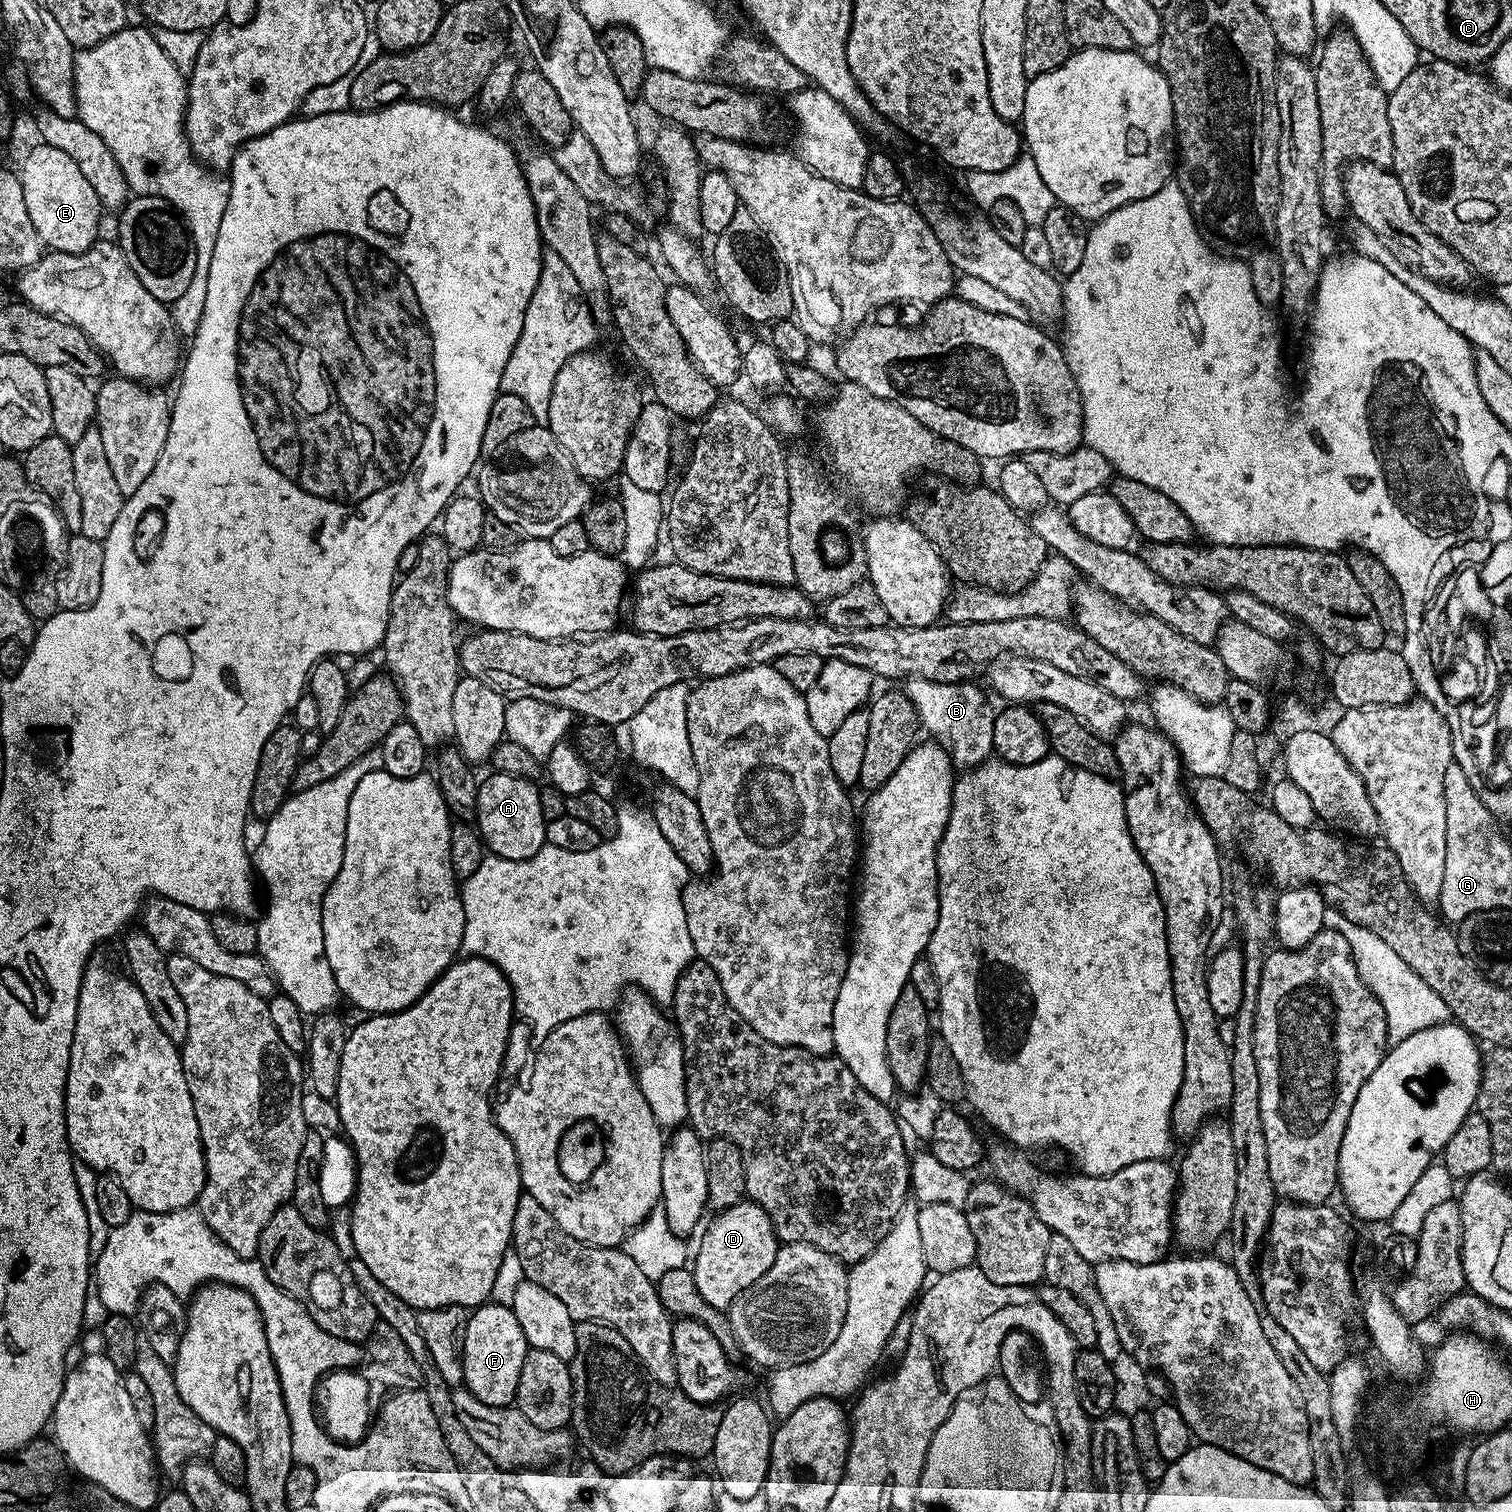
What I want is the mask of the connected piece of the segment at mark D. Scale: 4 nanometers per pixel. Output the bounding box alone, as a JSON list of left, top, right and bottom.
[690,1202,778,1310]

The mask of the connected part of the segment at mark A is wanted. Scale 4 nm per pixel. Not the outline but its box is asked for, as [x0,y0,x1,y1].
[474,772,546,860]

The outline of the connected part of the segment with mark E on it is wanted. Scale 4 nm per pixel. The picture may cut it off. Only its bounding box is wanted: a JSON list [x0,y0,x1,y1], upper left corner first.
[18,143,104,253]

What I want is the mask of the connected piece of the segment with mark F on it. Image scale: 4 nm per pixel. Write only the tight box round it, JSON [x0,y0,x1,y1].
[463,1302,530,1408]

